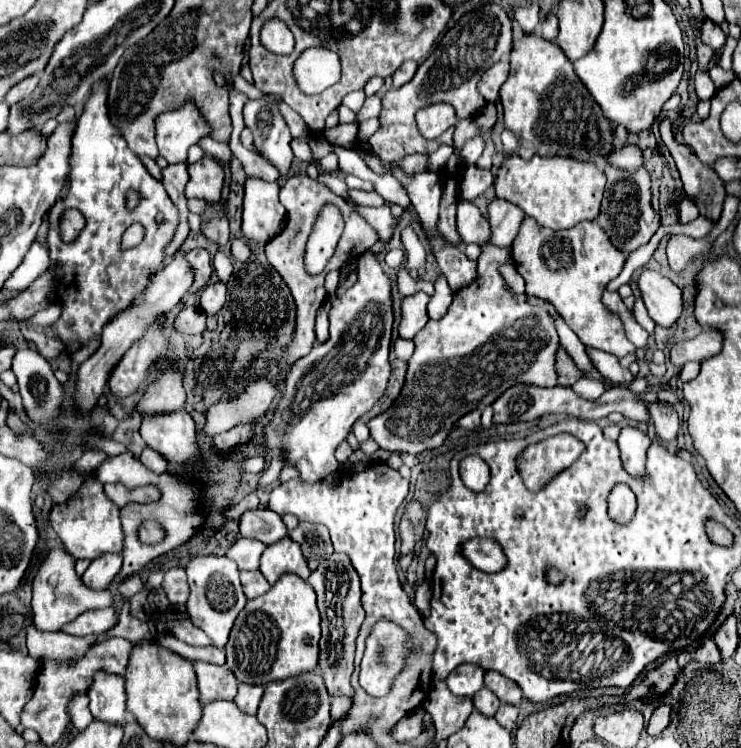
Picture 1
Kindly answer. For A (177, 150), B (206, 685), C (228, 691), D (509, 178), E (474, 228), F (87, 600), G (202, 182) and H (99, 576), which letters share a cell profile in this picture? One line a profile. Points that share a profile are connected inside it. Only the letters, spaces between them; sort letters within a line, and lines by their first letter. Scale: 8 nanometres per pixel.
A
B C
D
E
F
G
H

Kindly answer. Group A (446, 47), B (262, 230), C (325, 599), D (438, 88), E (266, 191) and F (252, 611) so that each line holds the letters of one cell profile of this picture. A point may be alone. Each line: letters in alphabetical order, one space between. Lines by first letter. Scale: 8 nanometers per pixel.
A D
B E
C
F

